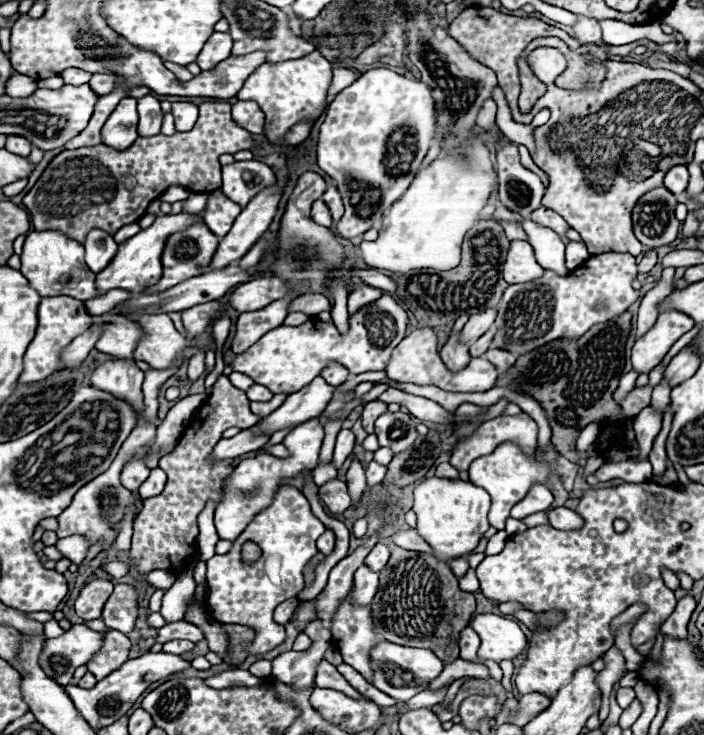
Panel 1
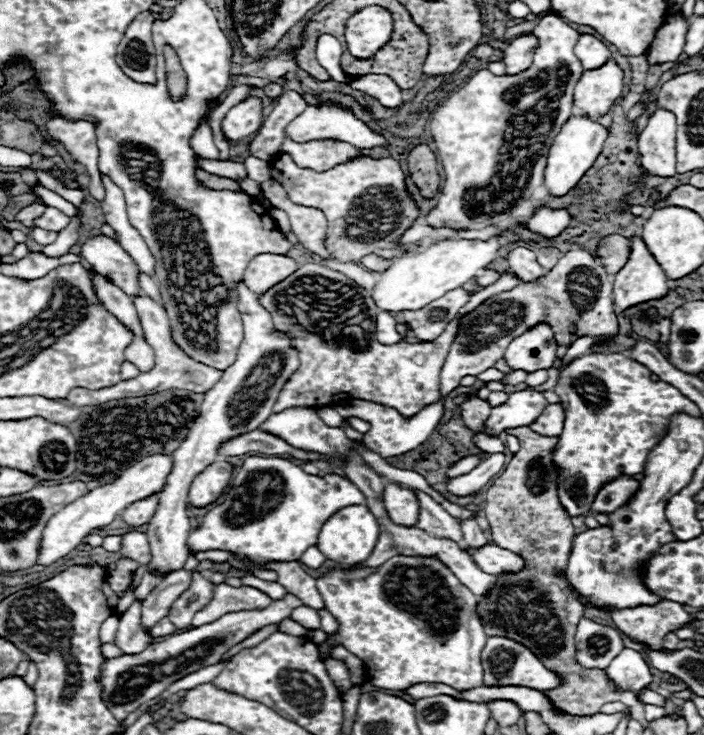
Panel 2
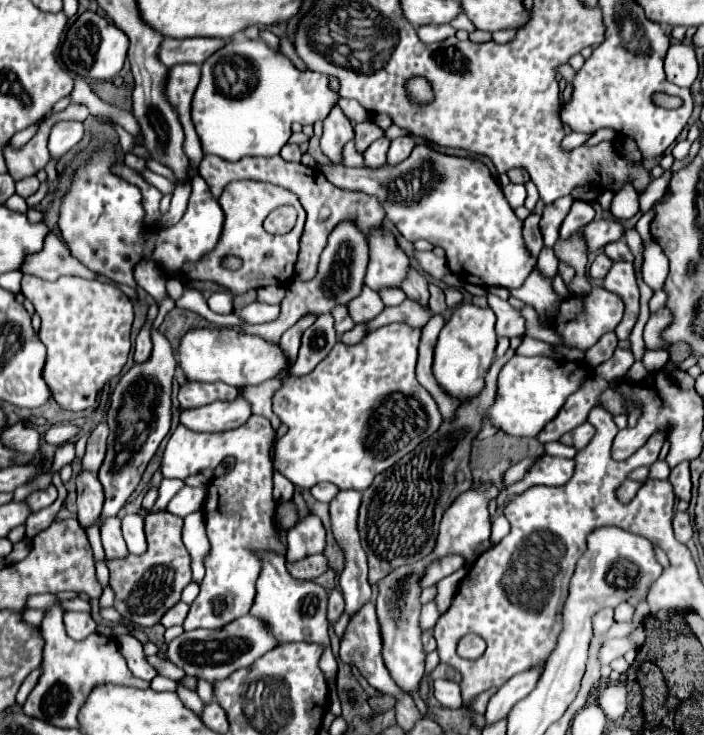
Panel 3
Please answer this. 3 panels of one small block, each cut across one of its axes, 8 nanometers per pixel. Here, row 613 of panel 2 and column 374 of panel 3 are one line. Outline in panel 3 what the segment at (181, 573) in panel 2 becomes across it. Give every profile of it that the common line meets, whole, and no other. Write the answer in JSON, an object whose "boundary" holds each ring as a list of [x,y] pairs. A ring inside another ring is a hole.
{"boundary":[[[380,138],[376,142],[372,142],[370,148],[366,148],[364,152],[364,166],[366,168],[380,168],[386,164],[386,150],[388,150],[390,140]]]}

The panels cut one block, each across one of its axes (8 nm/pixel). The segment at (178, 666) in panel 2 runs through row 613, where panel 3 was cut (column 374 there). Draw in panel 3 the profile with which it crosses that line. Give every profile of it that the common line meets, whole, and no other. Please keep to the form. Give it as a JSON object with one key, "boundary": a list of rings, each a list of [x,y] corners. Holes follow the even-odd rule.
{"boundary":[[[388,228],[372,230],[368,245],[369,263],[364,284],[377,292],[382,288],[400,288],[408,276],[410,260],[398,248],[394,234]]]}

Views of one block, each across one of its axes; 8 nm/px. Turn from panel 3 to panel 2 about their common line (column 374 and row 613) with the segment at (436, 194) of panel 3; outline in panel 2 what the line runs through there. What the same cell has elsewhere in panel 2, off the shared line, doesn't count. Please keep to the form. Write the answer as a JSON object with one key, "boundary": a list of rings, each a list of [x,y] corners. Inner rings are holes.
{"boundary":[[[196,572],[196,578],[192,578],[190,588],[182,592],[174,604],[170,606],[170,622],[176,626],[176,630],[186,630],[192,626],[192,618],[196,612],[200,612],[214,596],[214,584],[200,572]]]}

